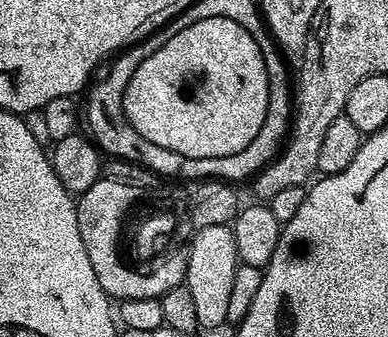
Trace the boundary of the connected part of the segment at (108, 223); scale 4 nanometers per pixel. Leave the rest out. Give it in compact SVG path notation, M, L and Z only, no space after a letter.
M110 179L93 183L89 191L77 197L77 227L81 231L81 243L85 243L85 255L89 255L97 283L101 283L107 296L116 302L164 297L170 289L184 284L187 279L187 261L179 261L179 257L171 261L171 273L155 273L155 277L131 277L131 273L127 273L127 269L115 261L115 229L119 229L119 213L123 213L123 205L127 205L127 201L137 201L140 197L141 190L137 187Z

